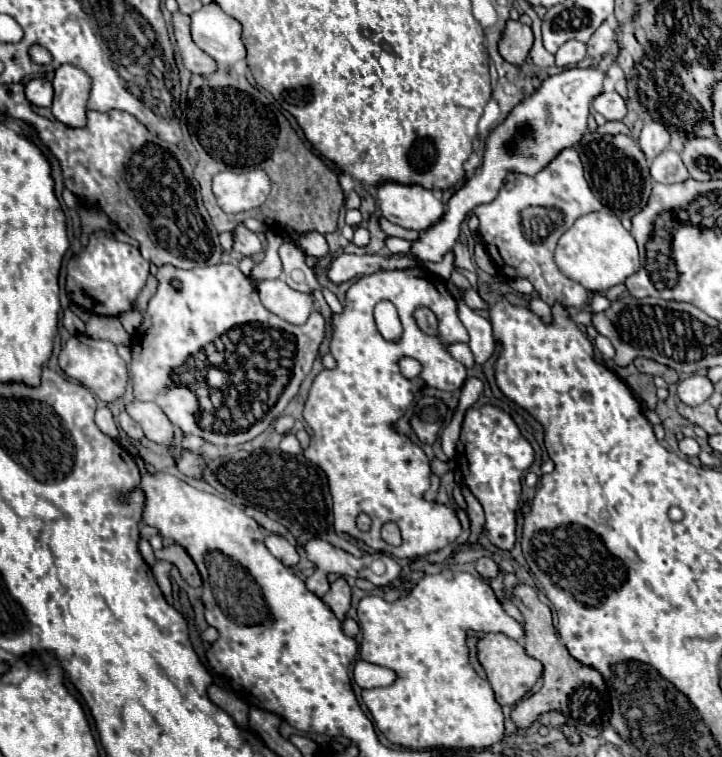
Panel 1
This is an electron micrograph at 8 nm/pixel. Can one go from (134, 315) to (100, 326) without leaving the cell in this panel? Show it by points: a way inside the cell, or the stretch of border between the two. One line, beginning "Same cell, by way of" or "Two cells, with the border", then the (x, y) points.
Two cells, with the border (118, 316), (121, 325), (123, 325), (123, 327), (125, 328), (125, 331), (127, 331), (127, 333), (130, 336), (132, 336)

